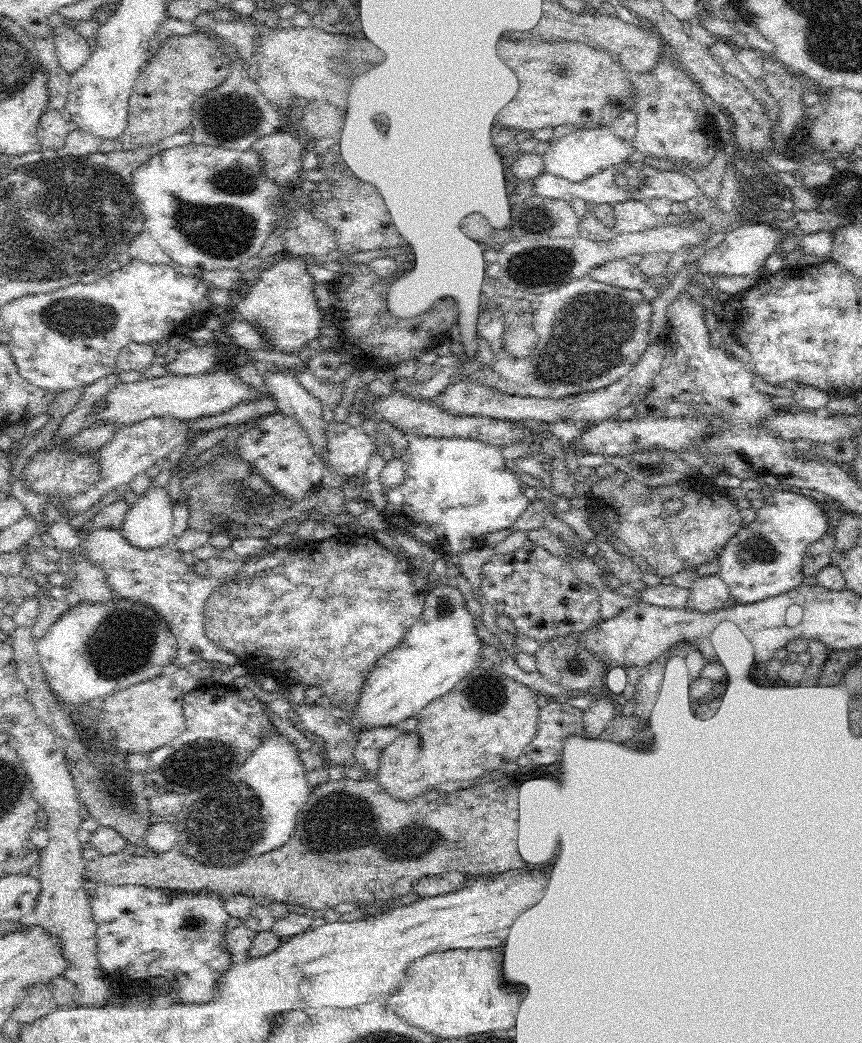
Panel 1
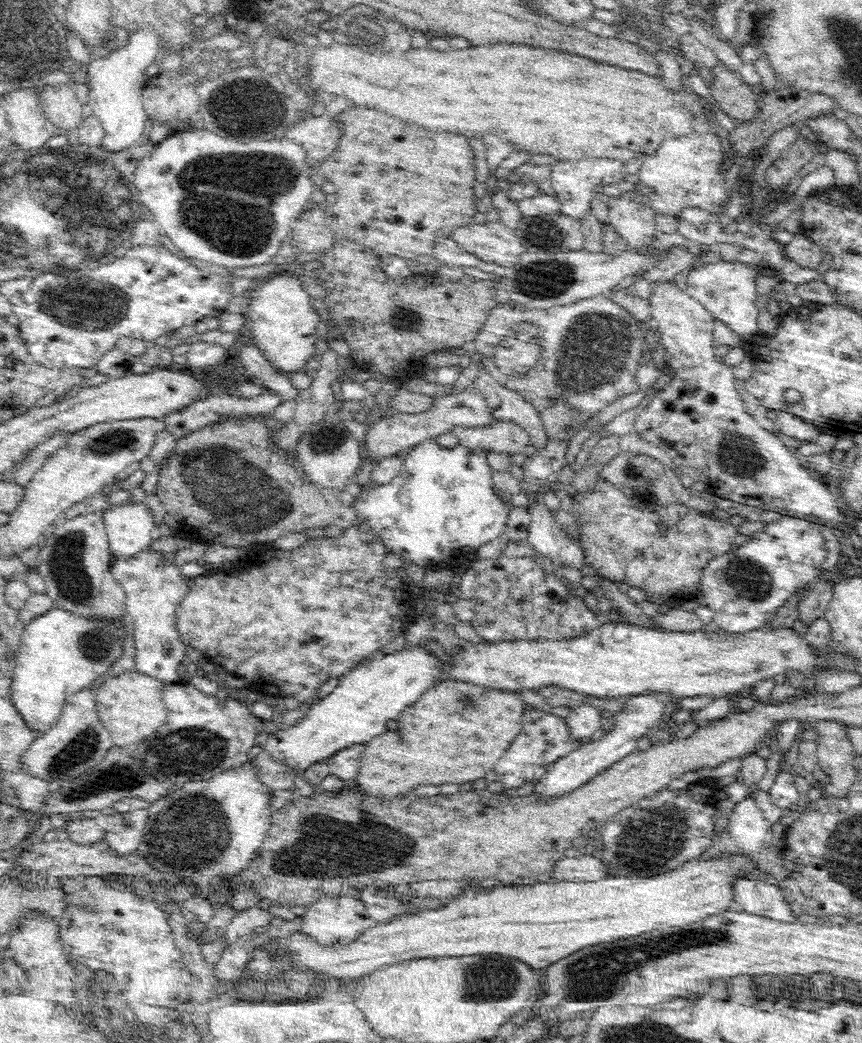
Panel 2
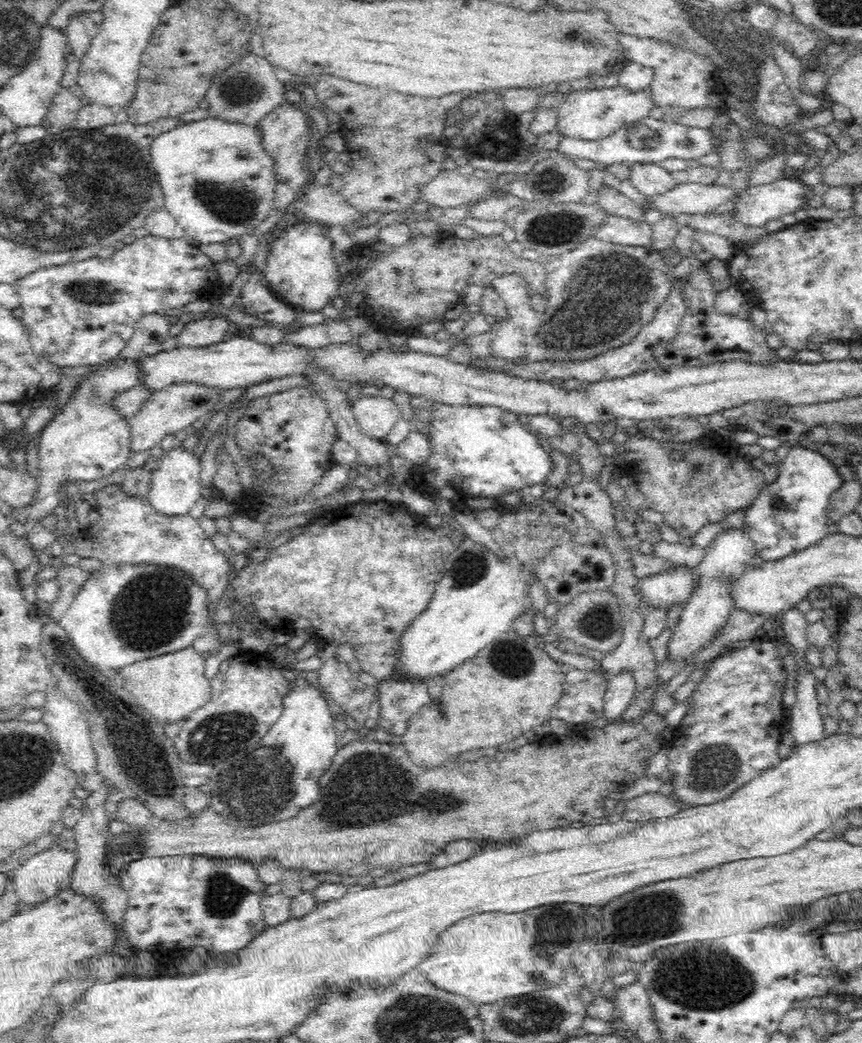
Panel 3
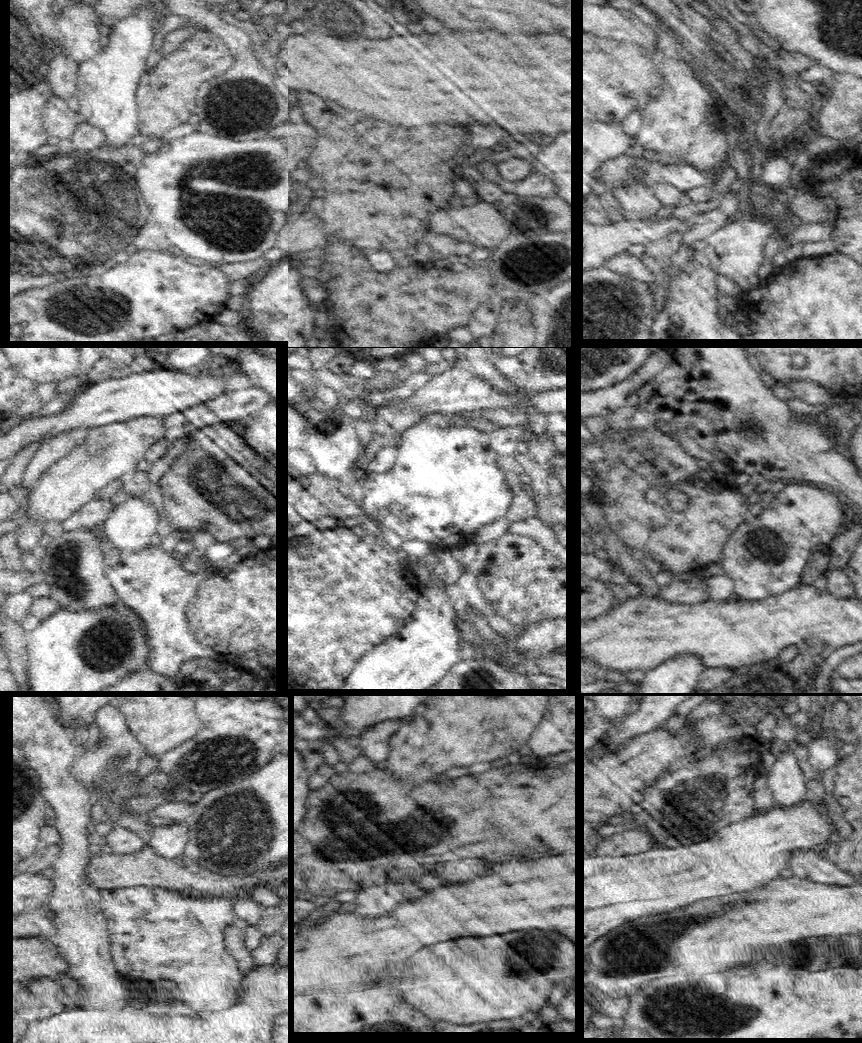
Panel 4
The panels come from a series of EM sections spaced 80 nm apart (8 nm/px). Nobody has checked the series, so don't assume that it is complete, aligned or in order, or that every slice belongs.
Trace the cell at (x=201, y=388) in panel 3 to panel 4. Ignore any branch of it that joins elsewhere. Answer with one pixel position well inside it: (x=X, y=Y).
(x=114, y=449)

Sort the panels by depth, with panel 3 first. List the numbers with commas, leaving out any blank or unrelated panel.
3, 1, 4, 2

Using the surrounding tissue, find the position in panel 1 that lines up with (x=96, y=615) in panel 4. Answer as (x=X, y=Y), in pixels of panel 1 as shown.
(x=108, y=620)

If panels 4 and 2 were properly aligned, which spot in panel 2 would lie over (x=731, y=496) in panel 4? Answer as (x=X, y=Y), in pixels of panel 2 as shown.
(x=716, y=527)

